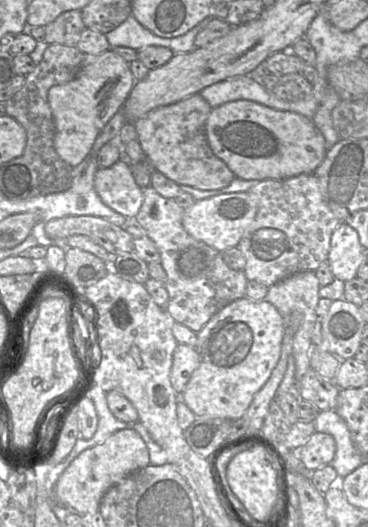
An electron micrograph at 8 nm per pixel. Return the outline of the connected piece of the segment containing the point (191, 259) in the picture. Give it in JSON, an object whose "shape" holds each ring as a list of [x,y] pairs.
{"shape":[[[150,185],[143,190],[143,203],[136,215],[137,225],[155,243],[161,257],[161,264],[167,274],[165,287],[168,291],[166,311],[175,322],[198,333],[218,311],[230,303],[246,296],[248,279],[242,270],[233,270],[224,262],[221,252],[196,240],[183,228],[184,210],[174,199],[164,198]]]}

